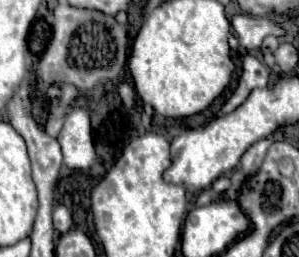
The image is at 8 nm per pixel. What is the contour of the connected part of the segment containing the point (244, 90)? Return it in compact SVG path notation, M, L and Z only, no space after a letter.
M243 54L239 58L241 58L243 72L241 72L241 78L239 78L239 84L237 84L233 96L223 106L223 114L233 112L239 104L243 104L243 100L251 94L251 90L265 88L269 82L269 68L257 56Z

